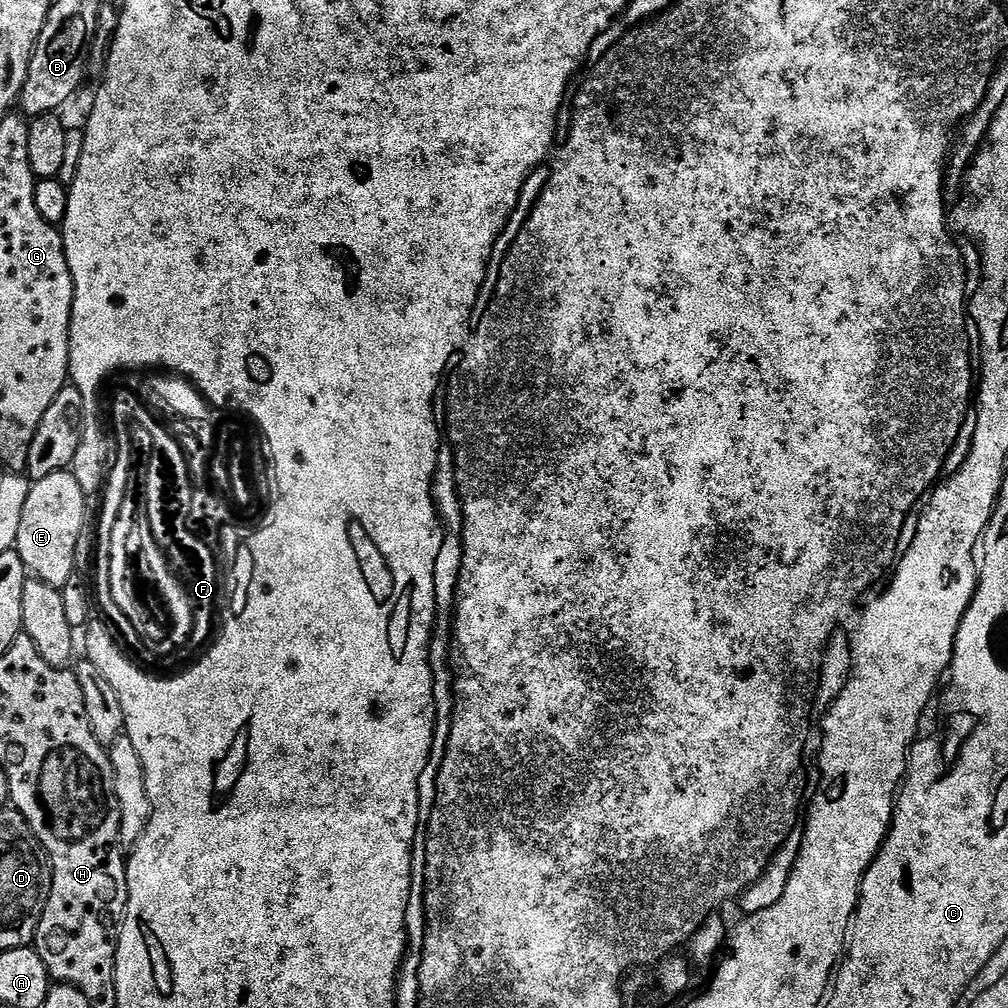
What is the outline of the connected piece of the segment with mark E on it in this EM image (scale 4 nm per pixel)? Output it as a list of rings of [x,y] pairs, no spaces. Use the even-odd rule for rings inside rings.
[[[72,470],[55,472],[35,481],[29,487],[14,545],[14,551],[20,555],[24,567],[35,579],[61,590],[66,586],[66,582],[70,582],[72,576],[77,575],[76,551],[80,548],[80,536],[85,535],[85,485],[80,484],[74,473]]]

